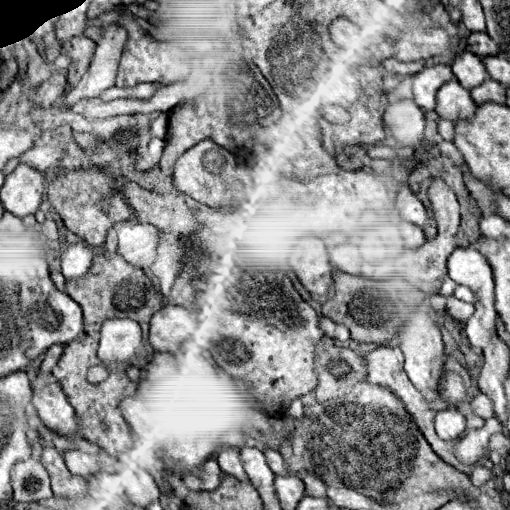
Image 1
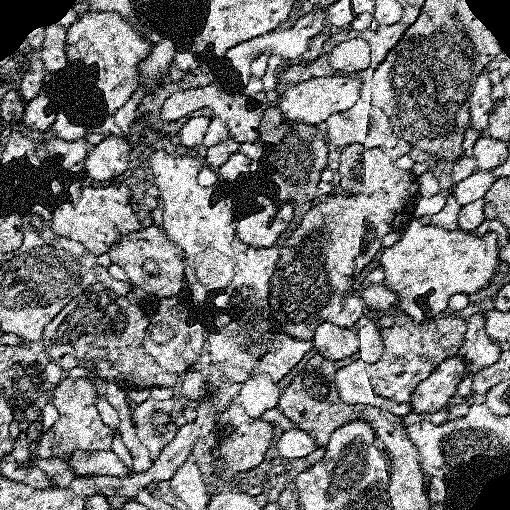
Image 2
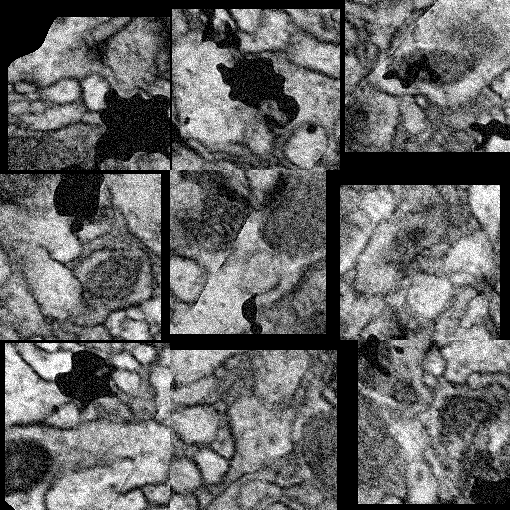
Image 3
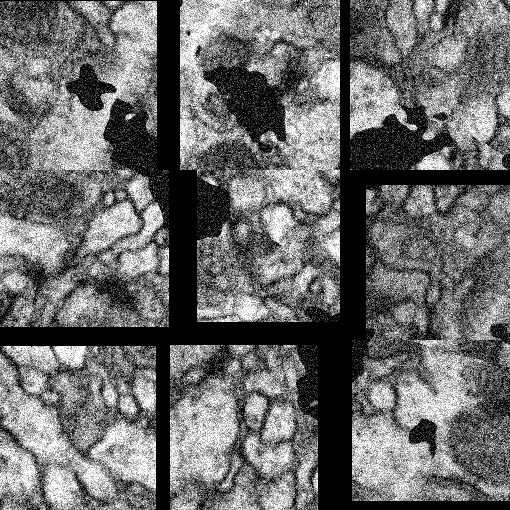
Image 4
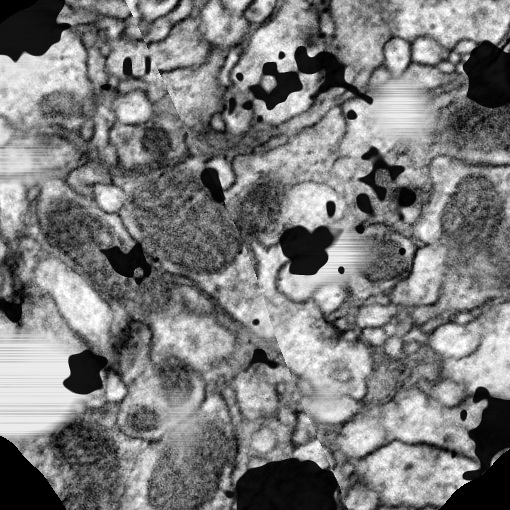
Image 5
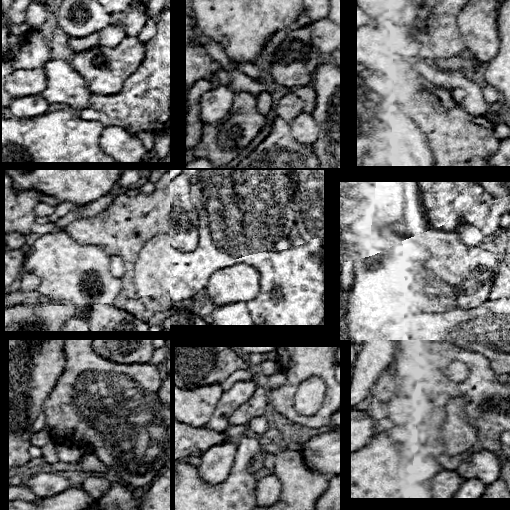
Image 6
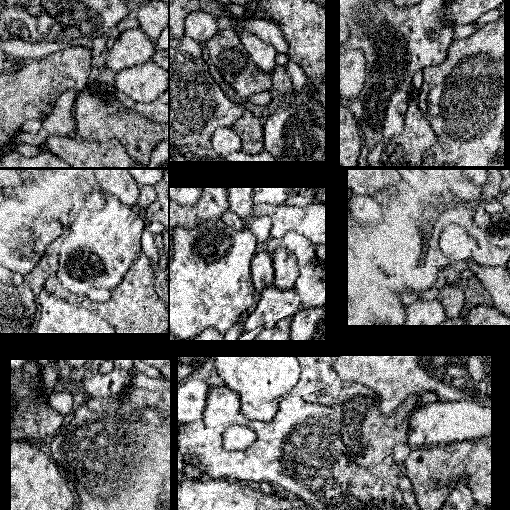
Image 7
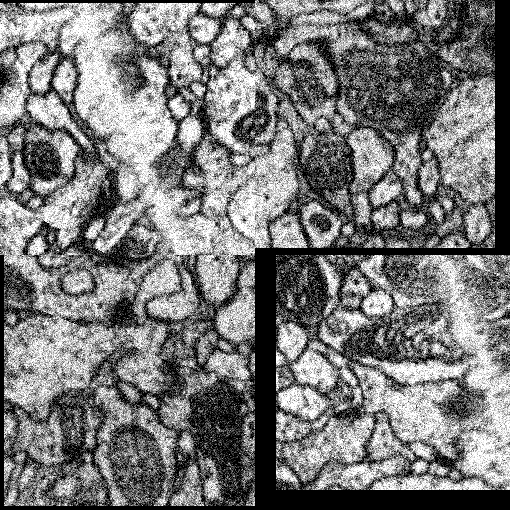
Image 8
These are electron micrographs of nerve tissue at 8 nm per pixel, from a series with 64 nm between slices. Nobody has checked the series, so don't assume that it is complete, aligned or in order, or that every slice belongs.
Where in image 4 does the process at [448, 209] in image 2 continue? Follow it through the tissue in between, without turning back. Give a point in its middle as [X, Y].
[508, 373]

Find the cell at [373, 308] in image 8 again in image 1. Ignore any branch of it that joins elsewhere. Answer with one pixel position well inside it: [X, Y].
[137, 243]

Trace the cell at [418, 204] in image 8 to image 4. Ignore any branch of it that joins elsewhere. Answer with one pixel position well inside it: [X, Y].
[501, 63]

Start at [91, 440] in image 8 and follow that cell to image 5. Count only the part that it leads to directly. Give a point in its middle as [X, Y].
[151, 409]

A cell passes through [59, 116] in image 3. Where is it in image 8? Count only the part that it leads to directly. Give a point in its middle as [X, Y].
[233, 39]

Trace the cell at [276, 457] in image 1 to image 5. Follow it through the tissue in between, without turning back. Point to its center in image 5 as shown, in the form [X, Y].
[379, 76]

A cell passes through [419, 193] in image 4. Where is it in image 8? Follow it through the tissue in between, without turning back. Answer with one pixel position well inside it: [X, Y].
[233, 366]

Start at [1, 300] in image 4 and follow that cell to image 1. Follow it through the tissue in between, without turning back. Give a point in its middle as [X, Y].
[161, 62]

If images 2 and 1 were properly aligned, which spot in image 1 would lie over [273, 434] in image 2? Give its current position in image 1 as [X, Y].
[91, 246]

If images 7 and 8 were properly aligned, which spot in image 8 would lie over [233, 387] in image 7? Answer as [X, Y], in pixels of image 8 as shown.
[280, 214]

